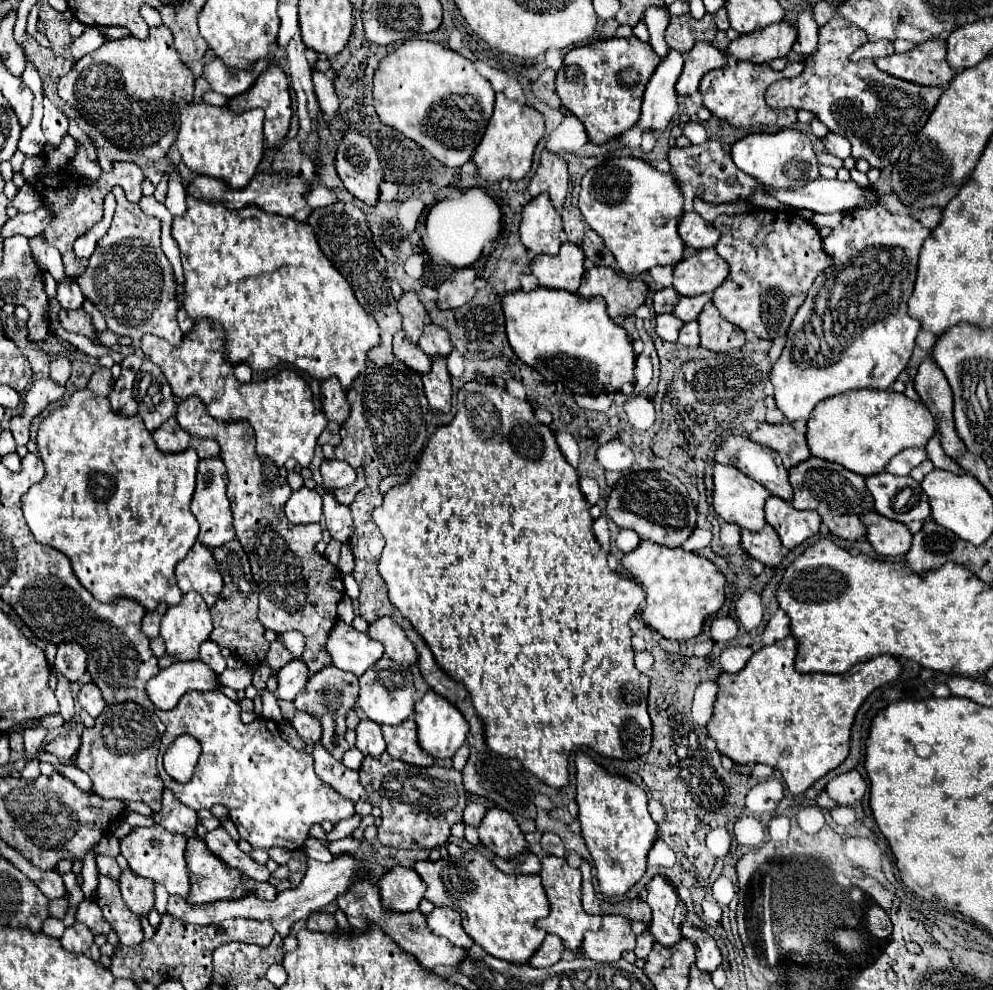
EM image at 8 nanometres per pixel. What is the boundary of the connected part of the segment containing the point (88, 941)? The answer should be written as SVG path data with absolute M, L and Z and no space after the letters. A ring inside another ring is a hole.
M77 921L75 925L65 929L61 937L61 945L63 949L73 951L73 953L89 953L89 947L93 945L93 933L91 929L87 929L87 925Z

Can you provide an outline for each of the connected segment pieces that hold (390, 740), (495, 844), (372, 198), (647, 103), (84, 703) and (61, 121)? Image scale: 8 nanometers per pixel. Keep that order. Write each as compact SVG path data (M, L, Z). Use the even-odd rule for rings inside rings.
M407 719L401 725L383 725L383 735L387 741L387 753L393 759L401 759L419 767L435 765L435 757L427 755L417 743L417 729L413 719Z
M493 807L485 813L477 831L479 831L481 843L487 845L491 851L495 851L503 859L517 857L527 849L525 837L517 821L499 807Z
M349 127L343 133L341 145L337 149L335 167L351 195L367 205L377 203L383 167L379 163L377 149L367 139L367 135L361 135L355 127Z
M669 49L645 87L639 127L653 131L663 131L667 127L671 117L677 113L675 83L681 71L683 55L677 49Z
M89 681L81 687L77 701L79 701L81 709L85 709L91 717L97 717L105 709L105 699L101 697L101 691L93 681Z
M43 89L43 109L45 109L43 133L45 133L45 137L47 137L49 143L59 145L61 139L63 139L63 135L67 133L67 117L65 117L65 113L63 113L59 107L55 107L55 105L49 101L45 89Z

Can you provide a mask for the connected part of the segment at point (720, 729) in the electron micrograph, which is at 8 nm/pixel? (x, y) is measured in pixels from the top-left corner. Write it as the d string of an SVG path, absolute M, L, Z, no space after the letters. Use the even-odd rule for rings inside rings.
M789 635L773 645L759 649L739 673L721 673L717 679L719 693L713 705L713 719L707 723L709 737L715 739L721 755L727 755L741 765L767 763L773 769L779 769L793 795L803 793L817 779L837 769L847 759L851 749L851 727L859 707L875 689L897 679L903 671L895 657L879 655L855 665L855 673L847 671L845 675L803 675L795 669L797 651L799 641Z

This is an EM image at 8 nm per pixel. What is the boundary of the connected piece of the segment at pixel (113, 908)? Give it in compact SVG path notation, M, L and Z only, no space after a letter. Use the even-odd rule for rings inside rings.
M99 873L95 901L101 907L103 917L107 917L111 927L117 931L119 941L123 945L139 945L139 941L143 941L143 929L139 925L139 917L123 901L119 881L111 877L103 877Z

